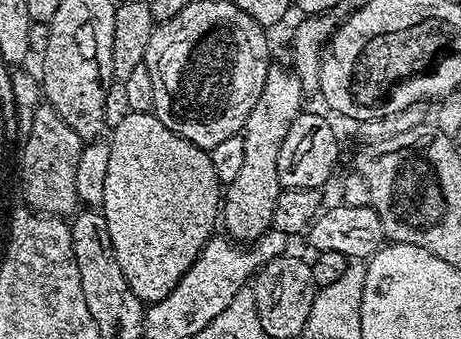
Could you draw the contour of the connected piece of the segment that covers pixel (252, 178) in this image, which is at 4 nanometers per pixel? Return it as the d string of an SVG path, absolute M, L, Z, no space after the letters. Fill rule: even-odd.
M271 67L268 78L264 82L264 90L260 90L260 98L256 106L252 106L252 114L248 114L246 126L240 135L244 138L244 162L240 166L240 174L231 184L225 185L224 199L220 204L220 224L225 235L235 242L253 242L266 232L271 231L276 210L276 198L280 191L276 174L276 158L280 158L280 146L284 146L284 138L292 126L294 119L304 110L302 104L304 89L300 78L289 67Z

